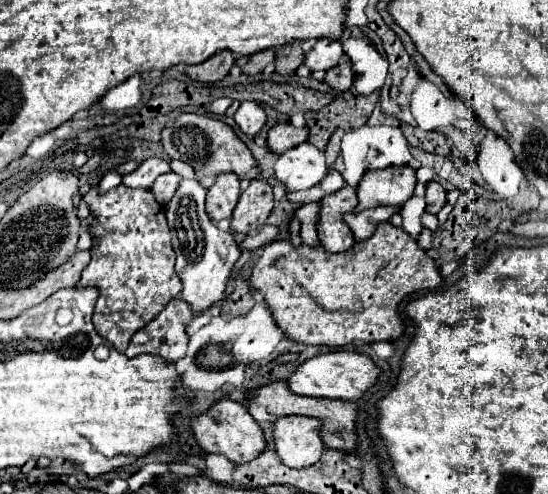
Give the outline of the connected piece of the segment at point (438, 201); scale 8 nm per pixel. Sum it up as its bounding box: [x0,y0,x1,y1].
[425,181,447,215]

